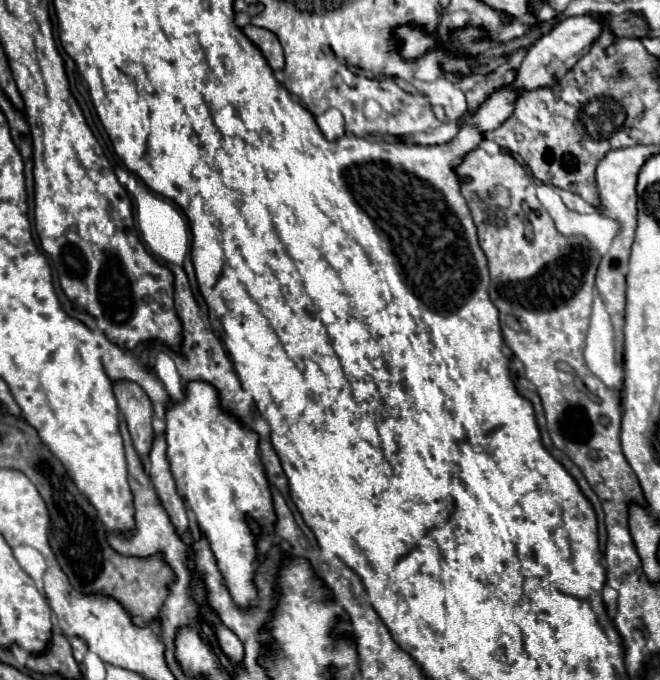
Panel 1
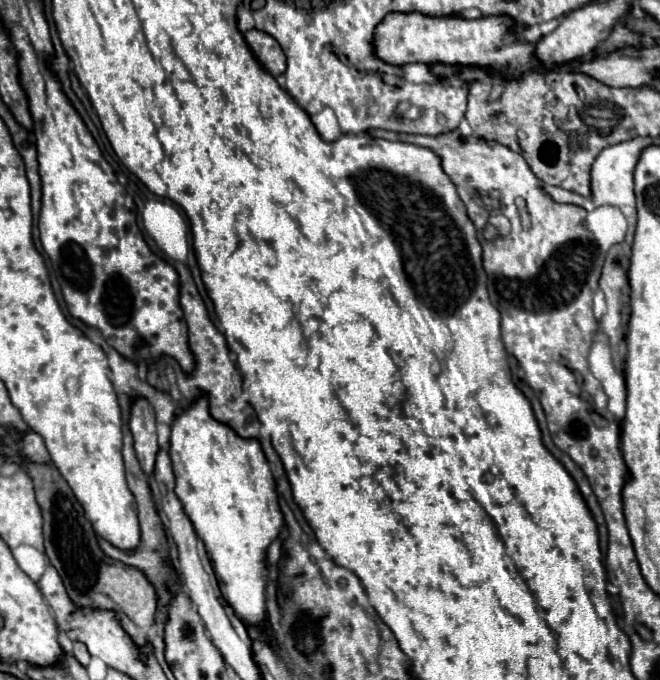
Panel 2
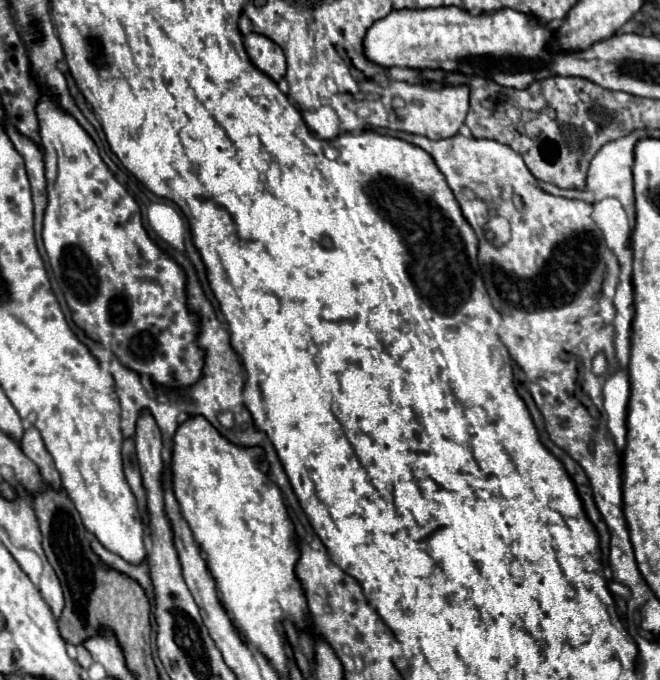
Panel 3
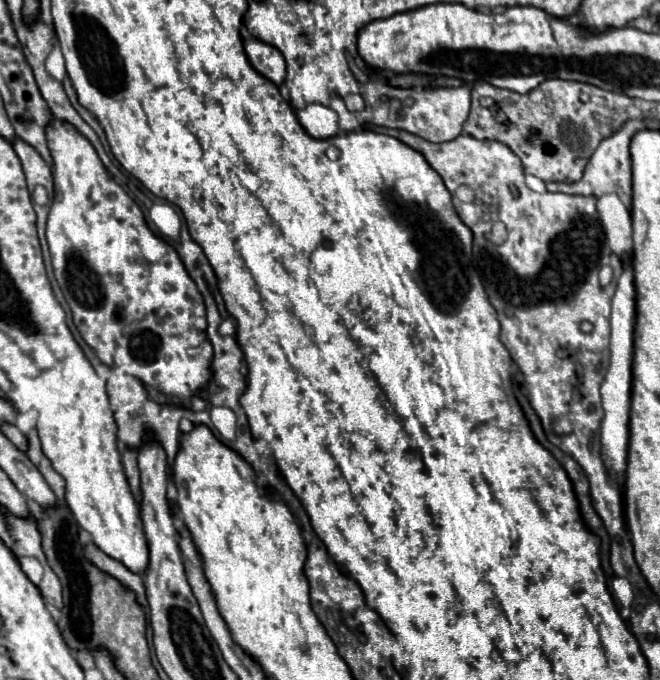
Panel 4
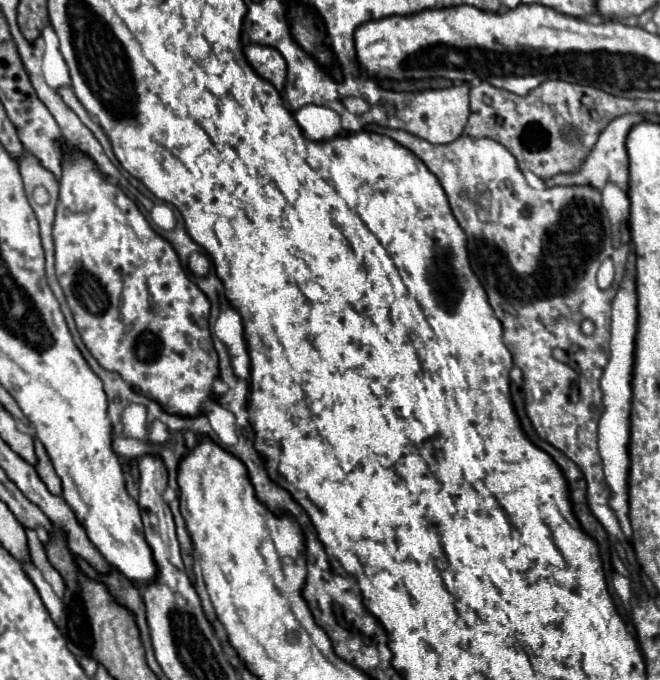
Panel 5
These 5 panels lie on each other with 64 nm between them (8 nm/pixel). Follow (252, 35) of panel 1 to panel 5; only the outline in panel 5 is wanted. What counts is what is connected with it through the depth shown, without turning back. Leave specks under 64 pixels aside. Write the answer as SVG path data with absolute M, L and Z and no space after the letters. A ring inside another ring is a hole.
M250 44L246 48L246 58L254 72L268 82L272 82L278 90L284 90L286 84L286 60L272 46Z

